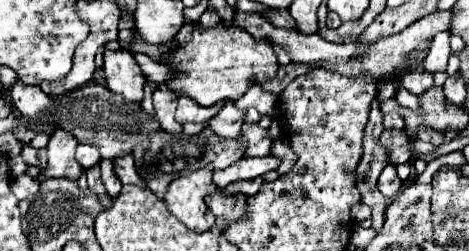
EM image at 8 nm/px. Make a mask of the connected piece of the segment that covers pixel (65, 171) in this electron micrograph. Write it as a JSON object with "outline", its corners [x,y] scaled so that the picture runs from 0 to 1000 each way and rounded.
{"outline":[[[119,514],[107,546],[102,586],[98,586],[102,649],[94,673],[94,705],[81,705],[81,713],[98,721],[107,705],[136,705],[136,713],[166,721],[175,697],[175,665],[166,657],[166,641],[158,625],[162,578],[166,578],[166,562],[149,530]]]}

